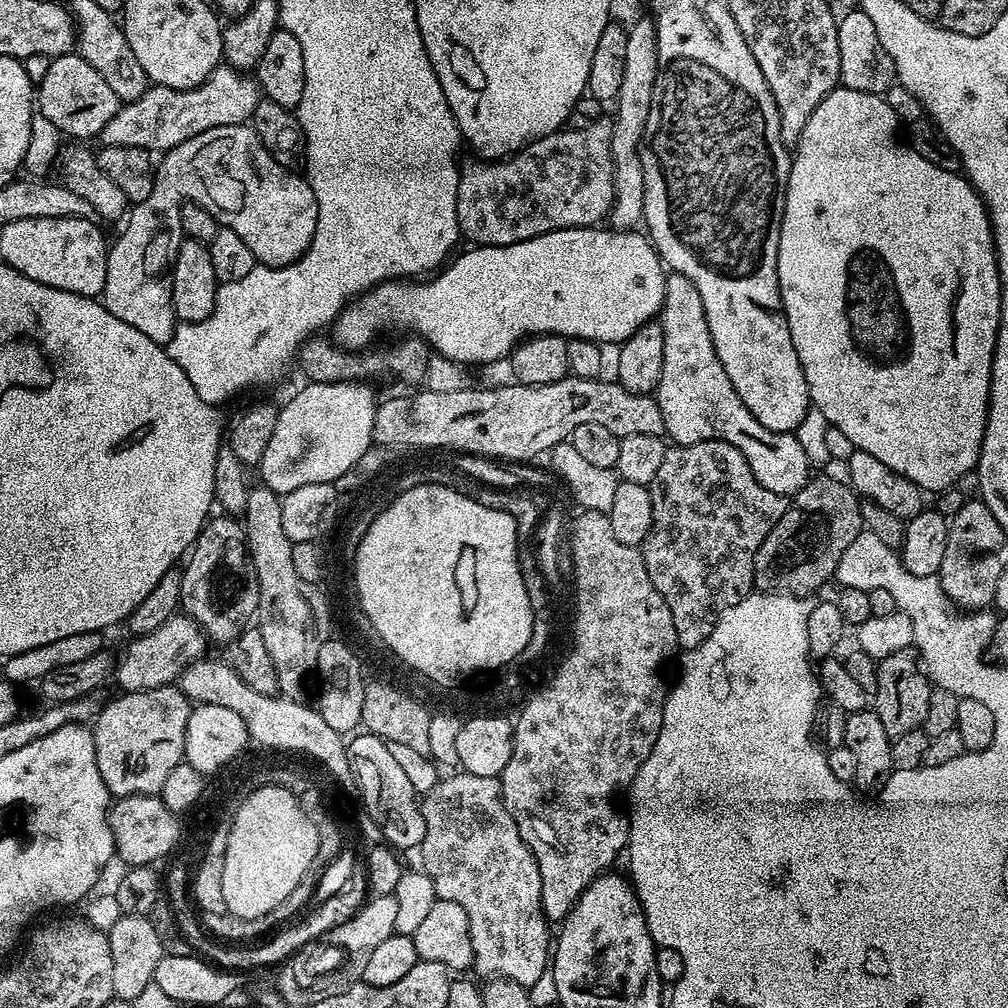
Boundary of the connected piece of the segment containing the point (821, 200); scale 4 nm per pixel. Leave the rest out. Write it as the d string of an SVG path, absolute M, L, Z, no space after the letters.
M843 86L837 88L810 114L810 122L806 122L806 130L802 130L800 139L795 141L794 155L791 157L792 169L788 175L788 185L786 186L786 202L784 203L784 217L780 227L780 241L778 242L778 286L780 287L780 301L784 307L784 316L788 319L788 329L790 338L794 342L794 350L798 350L798 362L802 362L802 374L806 374L806 386L808 387L808 398L811 407L822 410L826 414L831 427L842 430L850 442L853 443L855 451L874 454L874 458L880 459L885 466L890 466L890 470L898 470L902 478L910 478L923 488L925 493L939 494L945 488L959 485L960 479L964 475L971 473L980 460L982 450L982 438L986 430L988 421L988 399L990 398L990 386L992 385L992 363L994 362L994 350L996 349L996 339L1000 329L1000 267L996 261L996 243L992 237L992 217L988 215L988 207L984 200L976 192L976 187L968 181L968 177L960 172L942 170L942 166L934 166L922 154L918 154L903 139L896 137L898 121L894 110L885 102L883 95L875 96L866 94L862 90L850 90Z

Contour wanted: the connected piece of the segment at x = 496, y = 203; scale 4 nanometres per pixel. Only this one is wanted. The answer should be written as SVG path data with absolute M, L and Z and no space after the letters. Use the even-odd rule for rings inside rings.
M607 119L595 120L590 126L585 128L565 127L558 132L551 132L548 136L538 138L532 144L528 144L520 152L513 156L506 156L503 160L485 160L483 158L473 159L473 164L464 164L460 170L460 181L458 182L458 226L465 241L476 246L506 246L514 242L529 240L539 236L542 232L553 232L559 228L590 228L601 223L600 220L609 215L614 202L614 162L612 161L612 125Z

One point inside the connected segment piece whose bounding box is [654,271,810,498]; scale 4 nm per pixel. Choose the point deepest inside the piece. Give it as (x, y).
(698, 402)

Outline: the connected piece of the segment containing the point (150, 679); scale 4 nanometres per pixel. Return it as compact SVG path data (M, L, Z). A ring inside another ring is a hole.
M177 614L171 616L158 630L145 636L129 639L125 650L114 664L114 684L124 692L145 692L155 688L167 688L179 681L181 672L188 664L205 655L205 632L190 617Z

